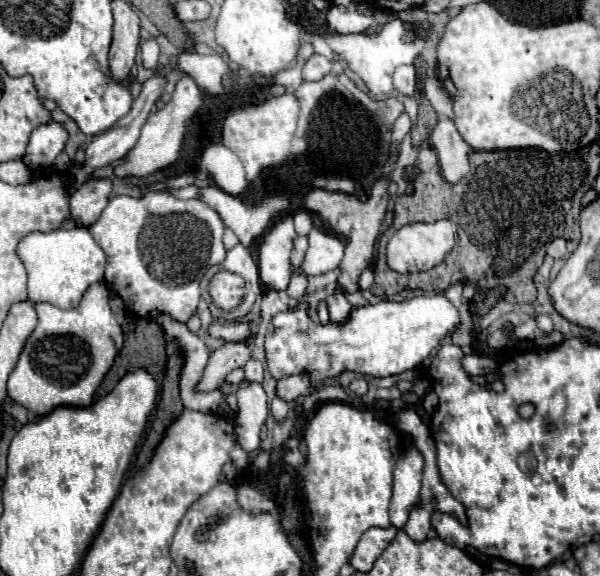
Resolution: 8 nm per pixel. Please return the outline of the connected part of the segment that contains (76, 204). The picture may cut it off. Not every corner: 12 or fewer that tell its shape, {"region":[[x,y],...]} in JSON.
{"region":[[90,178],[70,196],[70,214],[88,228],[108,204],[110,180]]}

